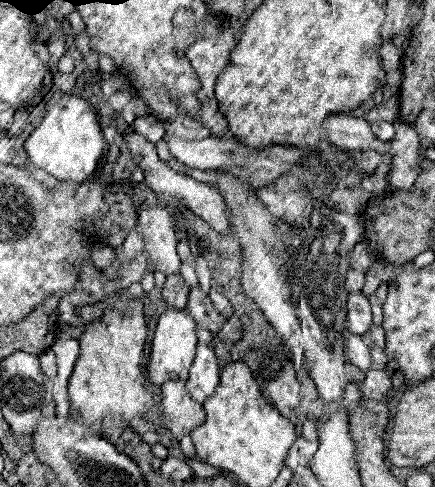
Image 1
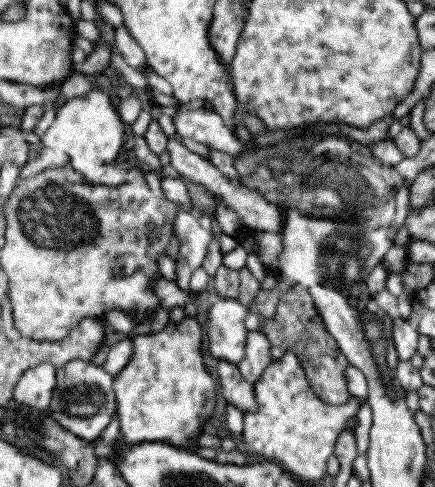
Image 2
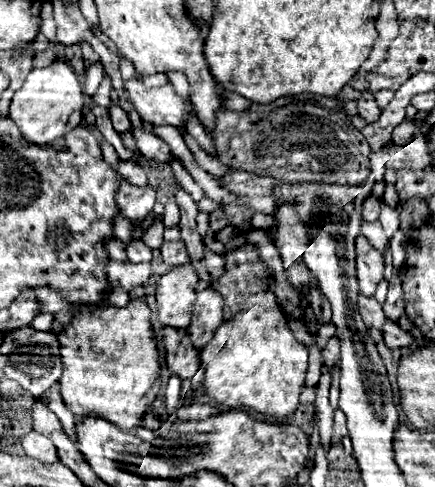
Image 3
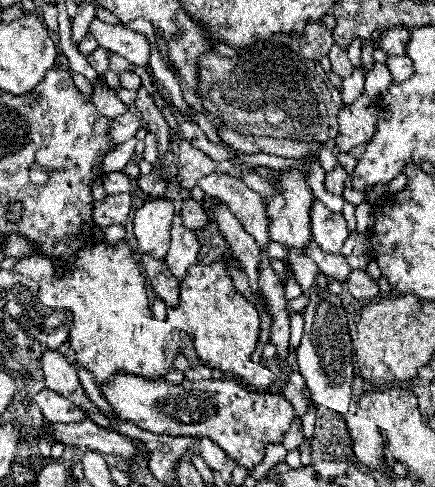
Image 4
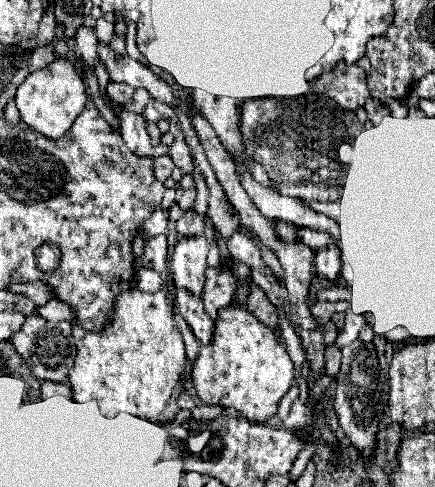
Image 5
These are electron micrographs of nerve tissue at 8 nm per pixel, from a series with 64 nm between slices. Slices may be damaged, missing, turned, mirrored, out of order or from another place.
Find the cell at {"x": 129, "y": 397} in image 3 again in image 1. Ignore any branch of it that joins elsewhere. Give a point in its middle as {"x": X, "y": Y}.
{"x": 107, "y": 380}

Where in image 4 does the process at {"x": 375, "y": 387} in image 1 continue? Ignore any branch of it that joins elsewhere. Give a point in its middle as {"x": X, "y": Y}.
{"x": 364, "y": 288}

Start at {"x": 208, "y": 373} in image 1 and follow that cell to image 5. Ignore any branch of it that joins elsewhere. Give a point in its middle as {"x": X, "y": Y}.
{"x": 221, "y": 284}

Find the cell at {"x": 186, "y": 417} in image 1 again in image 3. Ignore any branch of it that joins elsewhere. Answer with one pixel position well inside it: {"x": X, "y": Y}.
{"x": 184, "y": 362}

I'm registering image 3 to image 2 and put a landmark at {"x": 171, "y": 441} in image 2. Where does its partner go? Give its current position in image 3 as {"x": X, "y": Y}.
{"x": 110, "y": 413}

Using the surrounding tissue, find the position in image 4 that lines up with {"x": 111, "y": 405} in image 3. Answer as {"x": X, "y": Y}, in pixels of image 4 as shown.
{"x": 129, "y": 349}

